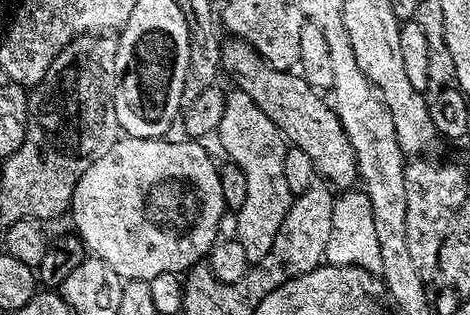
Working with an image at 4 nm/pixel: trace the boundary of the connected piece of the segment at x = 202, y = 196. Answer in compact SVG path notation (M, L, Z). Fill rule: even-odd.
M121 136L114 143L114 147L110 147L110 151L106 151L106 155L102 155L102 159L94 159L94 163L90 163L90 167L86 167L86 171L78 179L78 183L74 187L74 195L70 206L70 218L72 217L71 228L77 237L84 242L85 250L91 256L102 259L102 263L106 263L110 267L110 271L114 271L124 281L149 281L154 279L154 275L166 275L167 273L175 273L177 275L187 274L193 265L199 265L212 252L212 246L218 240L216 232L220 229L220 220L226 216L224 200L222 199L222 183L220 182L220 170L217 162L212 162L212 157L203 149L201 142L196 139L179 139L180 141L168 141L172 139L138 139L137 137Z

